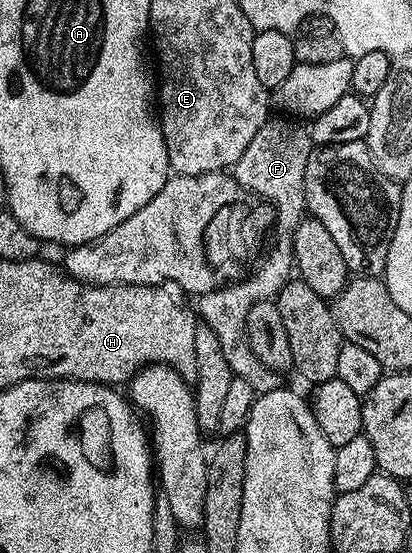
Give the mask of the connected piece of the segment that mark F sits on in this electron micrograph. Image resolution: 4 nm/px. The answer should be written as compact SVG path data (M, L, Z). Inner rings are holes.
M271 117L266 120L260 133L256 133L256 137L252 137L252 145L248 145L248 149L244 149L244 157L240 157L240 161L232 168L233 177L241 187L269 202L276 216L278 244L271 249L270 255L263 257L262 264L243 283L234 281L229 285L218 287L215 291L201 296L196 303L196 311L201 320L214 330L216 337L220 337L220 349L223 350L224 358L227 359L232 373L237 378L248 381L248 385L252 385L252 389L258 395L279 390L279 372L268 369L268 365L264 365L264 361L260 361L260 357L256 357L256 353L252 353L252 349L248 345L247 304L243 302L236 304L235 307L222 307L222 299L246 299L245 301L274 299L278 290L285 283L290 282L292 272L296 267L293 231L298 228L307 214L304 173L312 144L309 130L298 124L301 122L291 121L286 117L278 118L282 119Z

